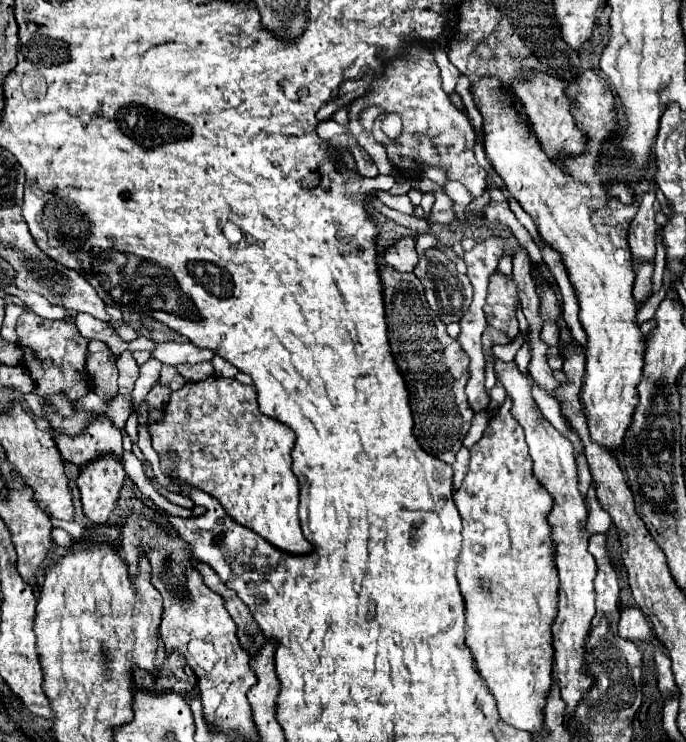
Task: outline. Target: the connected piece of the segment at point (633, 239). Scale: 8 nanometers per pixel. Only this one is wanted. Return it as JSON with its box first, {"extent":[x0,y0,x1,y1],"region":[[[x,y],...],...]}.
{"extent":[628,191,656,259],"region":[[[656,191],[644,193],[640,201],[640,209],[636,217],[630,223],[628,229],[628,243],[630,251],[638,259],[652,259],[656,253],[656,221],[654,221],[654,203],[656,203]]]}

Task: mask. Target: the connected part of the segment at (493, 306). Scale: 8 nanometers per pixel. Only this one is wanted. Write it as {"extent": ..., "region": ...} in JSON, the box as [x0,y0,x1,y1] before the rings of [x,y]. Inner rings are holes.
{"extent":[484,271,520,339],"region":[[[494,271],[494,275],[490,275],[488,299],[484,307],[488,325],[514,339],[520,331],[516,319],[518,305],[520,305],[520,297],[518,297],[516,281],[504,275],[502,271]]]}

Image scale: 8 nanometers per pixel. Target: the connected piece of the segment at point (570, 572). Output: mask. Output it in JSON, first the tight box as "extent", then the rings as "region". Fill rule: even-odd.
{"extent":[490,355,596,725],"region":[[[490,355],[494,363],[496,379],[504,385],[508,397],[512,399],[512,415],[522,425],[526,433],[526,443],[530,447],[530,455],[534,461],[534,475],[538,483],[552,495],[554,507],[548,515],[548,525],[552,529],[554,539],[554,567],[560,577],[560,589],[558,589],[558,617],[552,627],[554,631],[554,649],[556,649],[556,673],[554,679],[560,689],[560,697],[566,703],[564,721],[566,725],[574,721],[574,711],[578,703],[582,703],[584,695],[594,687],[596,679],[588,675],[586,659],[584,659],[584,643],[590,633],[590,621],[594,617],[594,577],[596,577],[596,561],[588,551],[588,531],[584,529],[586,521],[586,507],[582,501],[582,495],[578,491],[578,473],[576,473],[576,459],[574,459],[574,447],[572,443],[552,427],[550,421],[540,413],[534,397],[532,397],[532,383],[526,375],[522,375],[514,361],[506,363],[494,355]]]}

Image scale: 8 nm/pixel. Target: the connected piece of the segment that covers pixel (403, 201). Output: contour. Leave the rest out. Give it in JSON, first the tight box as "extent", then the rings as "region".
{"extent":[376,191,415,215],"region":[[[378,191],[376,196],[383,204],[394,210],[407,215],[414,214],[415,206],[413,206],[408,195],[391,195],[385,191]]]}

